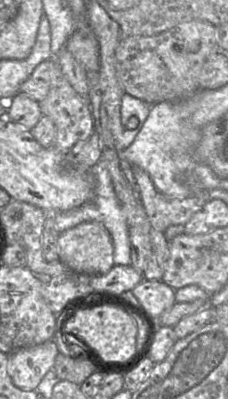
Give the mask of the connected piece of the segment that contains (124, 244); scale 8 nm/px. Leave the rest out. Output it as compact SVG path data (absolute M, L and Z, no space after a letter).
M98 164L95 166L94 192L90 201L69 211L48 214L53 216L55 229L60 234L84 222L97 222L102 224L111 235L114 264L131 265L131 245L127 222L114 192L110 174L104 167L98 167Z

